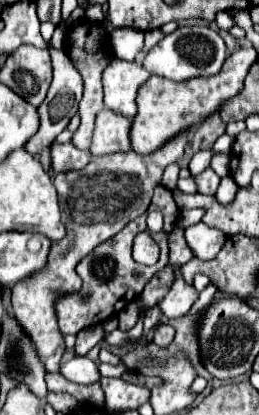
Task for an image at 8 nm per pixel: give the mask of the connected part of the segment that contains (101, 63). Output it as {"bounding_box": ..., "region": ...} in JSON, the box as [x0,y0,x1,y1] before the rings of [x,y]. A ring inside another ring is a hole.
{"bounding_box":[66,20,110,150],"region":[[[80,20],[76,24],[72,24],[68,28],[68,40],[66,40],[66,52],[68,58],[72,60],[72,64],[76,66],[76,70],[82,74],[84,78],[84,98],[80,100],[80,128],[74,132],[72,144],[88,150],[90,148],[90,140],[92,140],[92,132],[94,132],[94,120],[96,114],[100,110],[104,110],[104,102],[102,102],[102,72],[104,68],[110,64],[110,48],[108,48],[108,32],[102,26],[102,22],[90,22],[90,20]]]}

